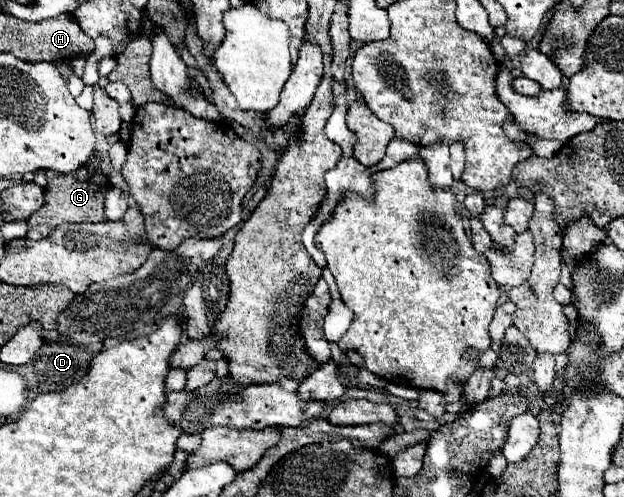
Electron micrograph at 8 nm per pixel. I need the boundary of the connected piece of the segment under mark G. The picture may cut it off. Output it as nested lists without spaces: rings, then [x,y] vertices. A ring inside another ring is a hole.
[[[91,158],[83,168],[79,168],[73,174],[57,174],[53,170],[47,170],[45,176],[49,180],[49,186],[45,188],[45,206],[27,220],[29,240],[41,240],[49,236],[63,222],[105,222],[107,220],[103,212],[103,200],[111,182],[101,172],[97,158]]]

